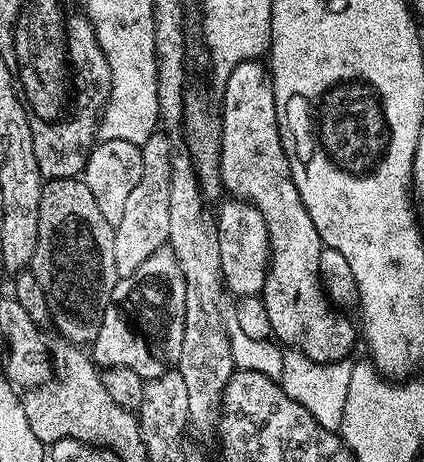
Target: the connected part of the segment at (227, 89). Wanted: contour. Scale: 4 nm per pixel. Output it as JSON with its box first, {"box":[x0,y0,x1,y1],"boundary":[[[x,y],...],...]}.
{"box":[221,60,357,362],"boundary":[[[259,60],[237,64],[227,83],[222,86],[221,94],[223,94],[223,106],[221,105],[223,189],[228,195],[255,206],[257,212],[261,212],[265,228],[269,232],[271,263],[267,269],[267,279],[261,297],[265,304],[265,312],[269,312],[271,333],[276,339],[279,337],[284,342],[284,347],[301,351],[305,356],[309,356],[309,360],[342,362],[350,359],[355,338],[357,342],[357,326],[354,321],[351,323],[339,318],[338,312],[331,307],[331,302],[323,291],[323,282],[319,279],[319,261],[322,260],[323,254],[325,255],[325,247],[317,236],[317,228],[313,228],[313,220],[309,220],[309,212],[305,212],[305,204],[301,204],[297,184],[293,184],[293,176],[289,172],[289,160],[283,151],[277,124],[277,104],[273,96],[271,71]]]}

